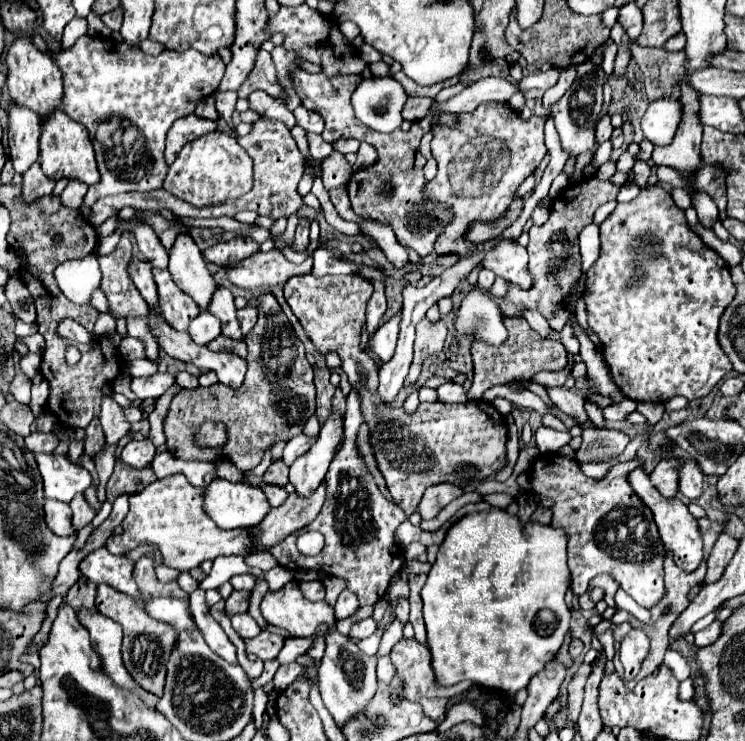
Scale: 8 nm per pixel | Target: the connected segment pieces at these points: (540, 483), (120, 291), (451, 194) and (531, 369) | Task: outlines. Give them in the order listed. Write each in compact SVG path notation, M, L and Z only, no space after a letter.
M539 454L531 464L531 488L539 496L555 500L551 526L563 528L569 534L569 568L573 576L573 594L587 592L593 576L609 572L621 588L643 608L653 608L665 596L663 560L667 550L661 542L651 510L635 496L627 484L627 472L643 466L639 458L619 462L605 480L587 478L577 460L567 460L561 454Z
M119 244L115 248L115 254L111 254L109 258L98 258L100 271L102 273L100 287L105 293L109 304L111 304L111 310L115 316L123 316L127 320L127 332L129 336L137 338L143 342L145 346L145 358L151 360L151 362L157 362L159 360L159 346L155 342L155 338L151 336L149 332L149 326L147 326L147 314L149 314L149 308L147 308L147 302L141 298L139 290L135 288L133 280L129 278L129 272L127 272L127 264L129 264L129 248L131 246L125 246L125 244Z
M485 102L471 114L459 114L459 126L435 126L431 150L439 172L425 186L427 200L445 202L451 206L455 220L439 234L435 242L437 256L465 256L475 250L475 244L465 240L467 228L473 222L493 222L509 208L523 180L535 174L547 148L543 142L545 118L531 116L527 122L519 118L507 102Z
M513 316L505 318L505 328L509 332L509 340L503 346L483 344L481 340L473 340L471 356L473 356L473 384L467 390L469 400L481 400L481 394L493 384L507 384L517 378L531 380L533 374L543 370L561 370L567 364L567 350L563 344L555 340L541 338L525 318Z

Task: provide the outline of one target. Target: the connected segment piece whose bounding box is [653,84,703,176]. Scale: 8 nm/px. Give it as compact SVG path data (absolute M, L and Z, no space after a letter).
M689 84L681 86L679 100L683 102L685 114L683 122L669 146L659 146L653 150L653 160L657 166L669 166L685 174L695 174L701 166L701 124L699 124L699 98L701 94L695 92Z

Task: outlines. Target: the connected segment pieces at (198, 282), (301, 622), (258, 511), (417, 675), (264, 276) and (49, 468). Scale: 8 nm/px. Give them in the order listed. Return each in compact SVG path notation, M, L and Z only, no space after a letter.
M181 234L175 240L169 260L169 272L175 284L187 292L201 310L207 310L211 304L211 296L215 292L217 282L213 280L207 264L203 260L201 250L193 242L189 234Z
M291 580L279 590L267 590L261 602L261 614L273 626L285 628L297 638L313 636L317 626L327 622L333 626L333 608L323 602L309 602L299 592L299 582Z
M213 480L205 486L205 510L219 528L231 530L257 526L271 506L257 486Z
M415 638L411 640L401 640L393 652L391 652L391 660L393 664L397 666L397 674L403 676L405 680L405 698L411 700L411 702L419 702L423 706L423 712L433 718L435 722L443 722L445 718L445 708L447 704L443 704L443 700L449 700L451 696L457 696L461 692L465 692L467 688L471 688L473 684L469 680L463 680L451 688L439 688L439 684L435 684L435 674L431 672L431 658L429 658L429 652L425 646L421 646Z
M273 248L271 252L257 252L237 266L227 270L229 280L247 290L267 290L275 284L285 284L295 274L311 272L311 256L303 264L289 262L281 250Z
M37 454L39 472L43 476L45 496L59 502L71 502L75 494L85 492L91 484L91 474L73 464L67 456L53 454Z

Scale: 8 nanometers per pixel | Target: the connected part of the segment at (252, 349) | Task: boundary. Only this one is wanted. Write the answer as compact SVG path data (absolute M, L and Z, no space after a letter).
M267 292L257 298L259 320L255 328L245 336L249 348L247 354L247 376L241 388L233 390L221 384L211 388L181 390L163 420L167 448L175 458L181 460L217 460L219 452L197 448L193 434L205 420L225 422L229 428L229 442L223 448L225 456L243 472L251 472L263 458L265 450L279 440L291 440L303 432L309 416L315 414L315 386L313 386L313 368L305 358L303 342L295 336L287 316L281 312L281 306L273 293Z

